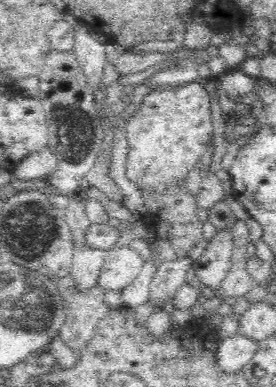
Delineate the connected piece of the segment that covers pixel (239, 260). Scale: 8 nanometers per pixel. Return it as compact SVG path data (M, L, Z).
M233 252L232 268L223 283L216 289L216 295L225 302L233 301L238 296L246 296L256 287L256 282L249 275L247 252Z

